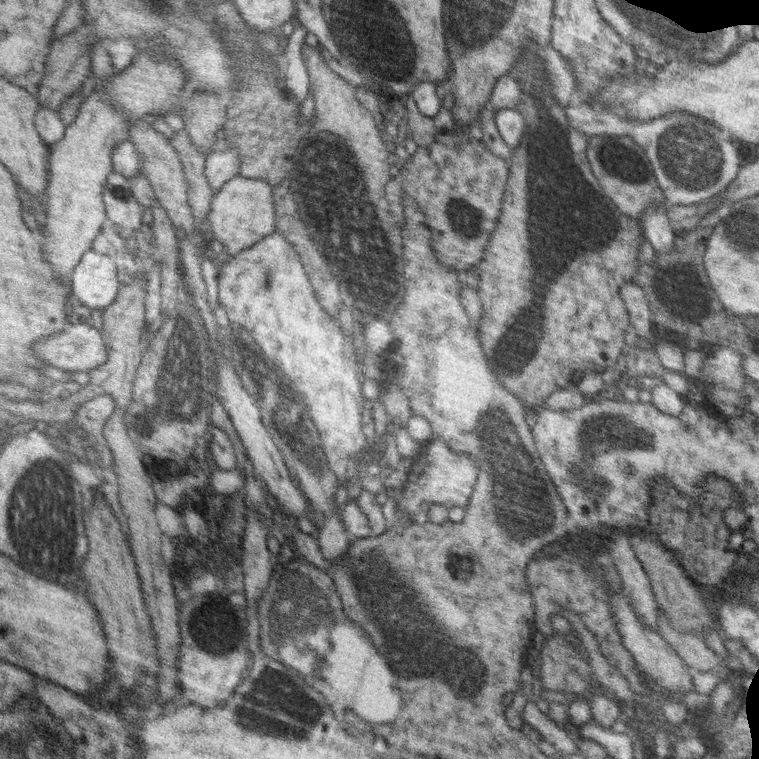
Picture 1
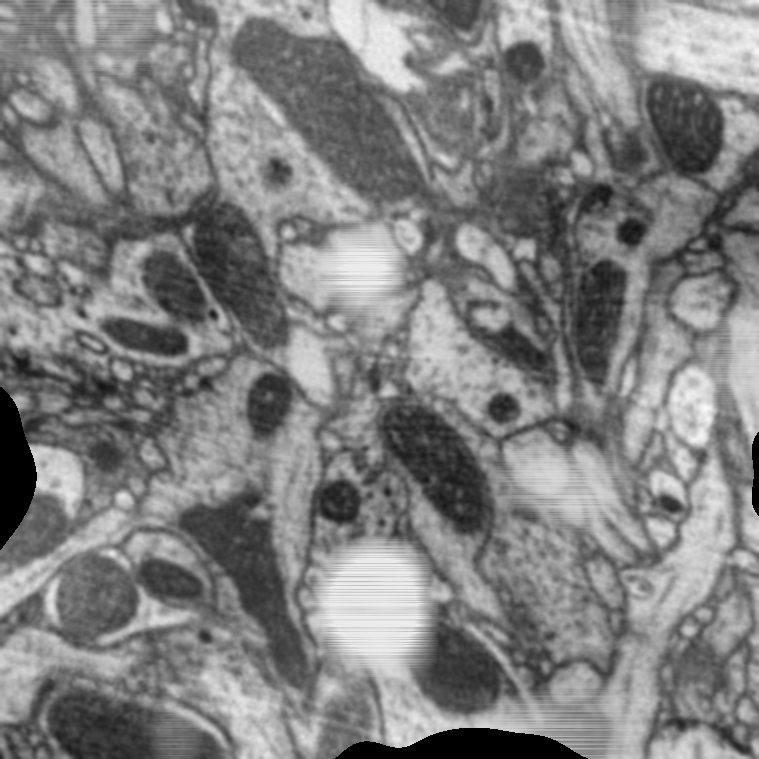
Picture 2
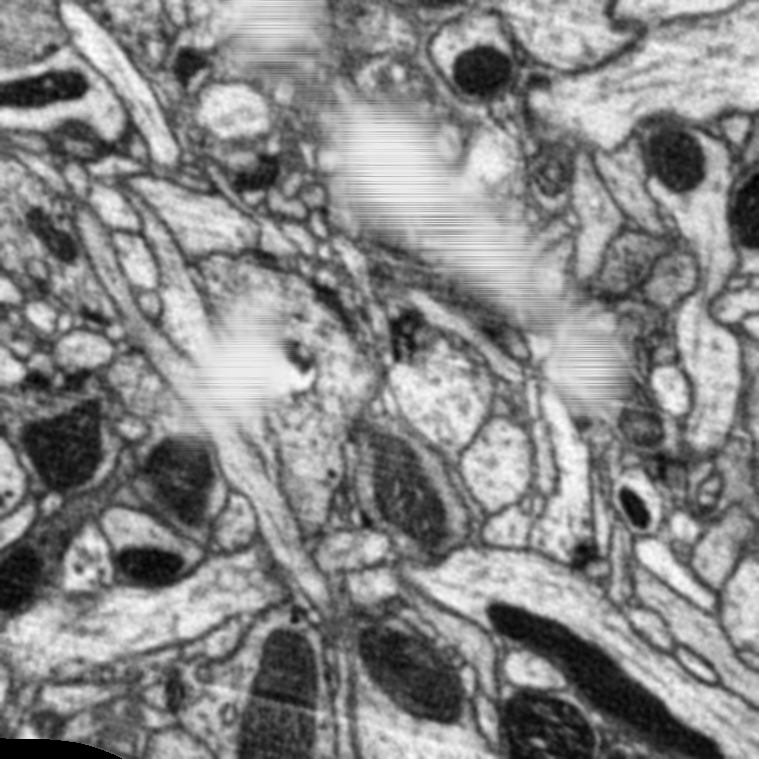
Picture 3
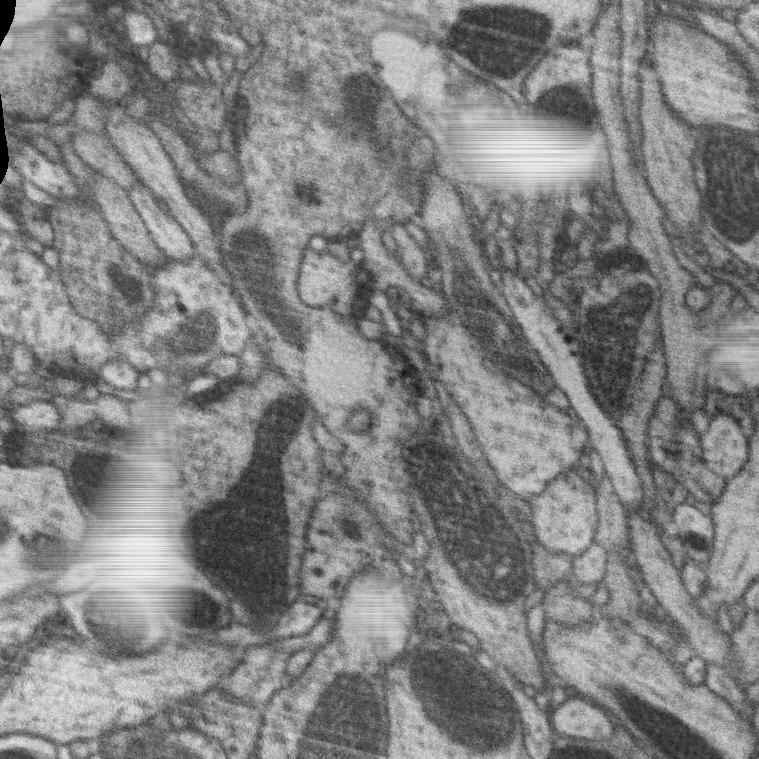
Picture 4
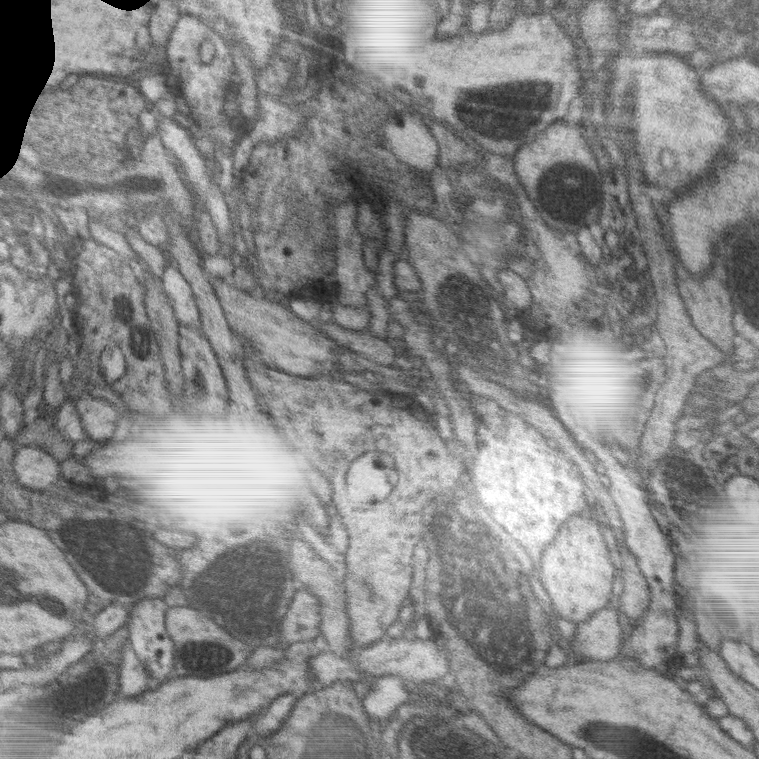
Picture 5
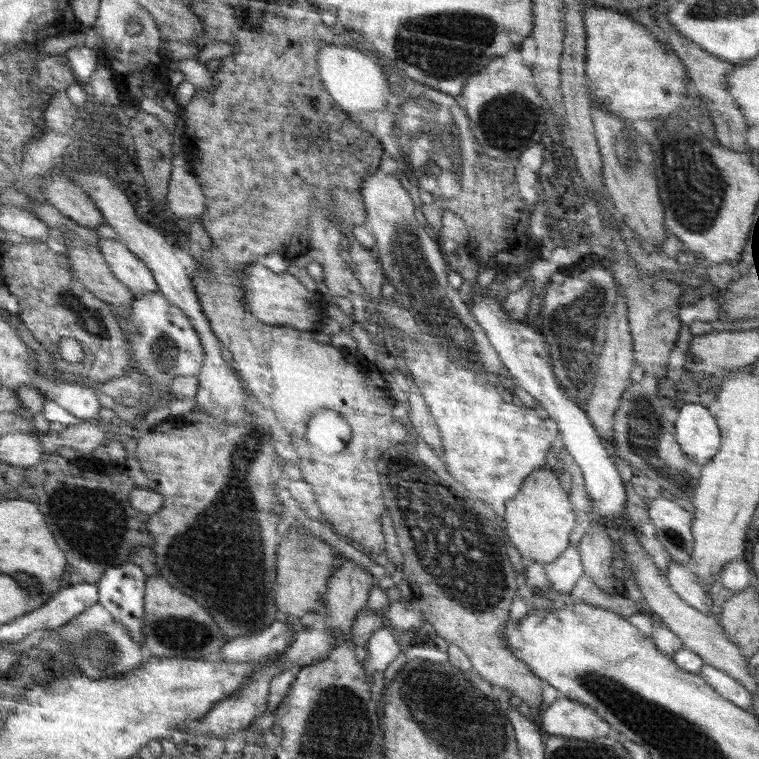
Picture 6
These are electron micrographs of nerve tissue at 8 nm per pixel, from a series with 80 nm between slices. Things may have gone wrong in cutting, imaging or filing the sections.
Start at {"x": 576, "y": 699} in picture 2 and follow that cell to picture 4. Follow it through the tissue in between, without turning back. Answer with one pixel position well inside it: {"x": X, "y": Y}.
{"x": 576, "y": 718}

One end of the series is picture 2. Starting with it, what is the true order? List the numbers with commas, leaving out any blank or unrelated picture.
2, 1, 4, 6, 5, 3

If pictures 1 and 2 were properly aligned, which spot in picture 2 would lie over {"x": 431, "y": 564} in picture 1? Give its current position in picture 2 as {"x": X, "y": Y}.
{"x": 309, "y": 170}

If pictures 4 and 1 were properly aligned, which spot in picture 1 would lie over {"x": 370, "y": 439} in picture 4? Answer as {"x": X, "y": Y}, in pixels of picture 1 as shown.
{"x": 435, "y": 311}

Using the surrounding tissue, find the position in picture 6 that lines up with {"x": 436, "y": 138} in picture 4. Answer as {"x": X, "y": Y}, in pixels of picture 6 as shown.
{"x": 386, "y": 149}

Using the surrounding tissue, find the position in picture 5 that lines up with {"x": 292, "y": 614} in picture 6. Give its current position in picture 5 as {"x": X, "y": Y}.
{"x": 300, "y": 641}

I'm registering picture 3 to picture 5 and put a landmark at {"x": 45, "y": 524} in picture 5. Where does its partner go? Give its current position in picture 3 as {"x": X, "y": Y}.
{"x": 0, "y": 420}

